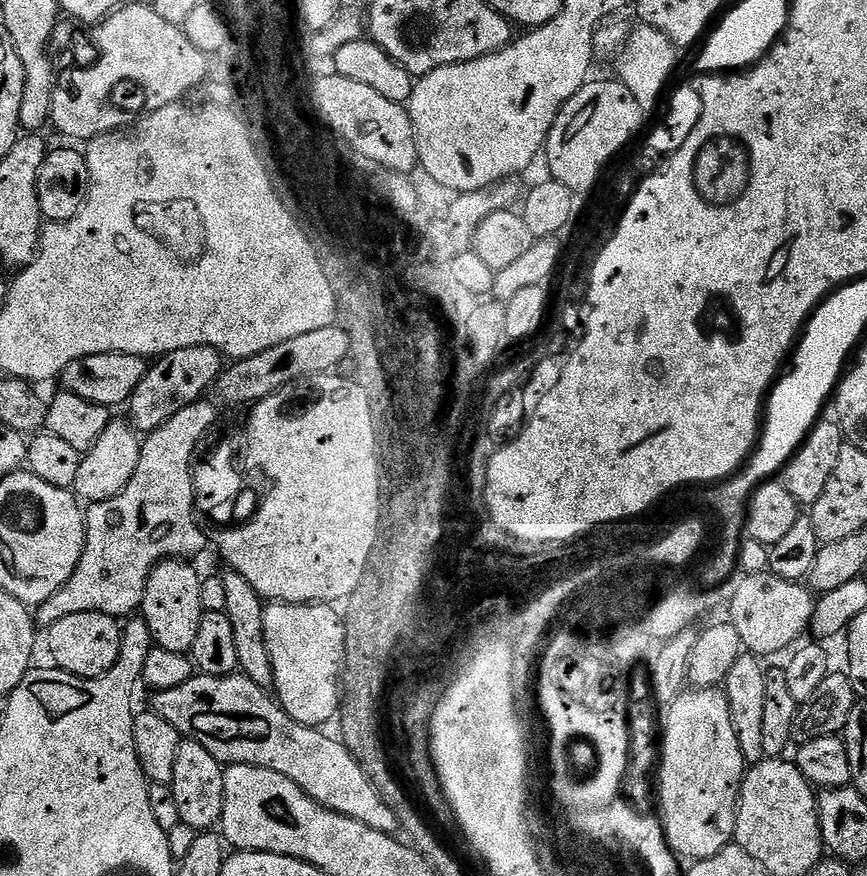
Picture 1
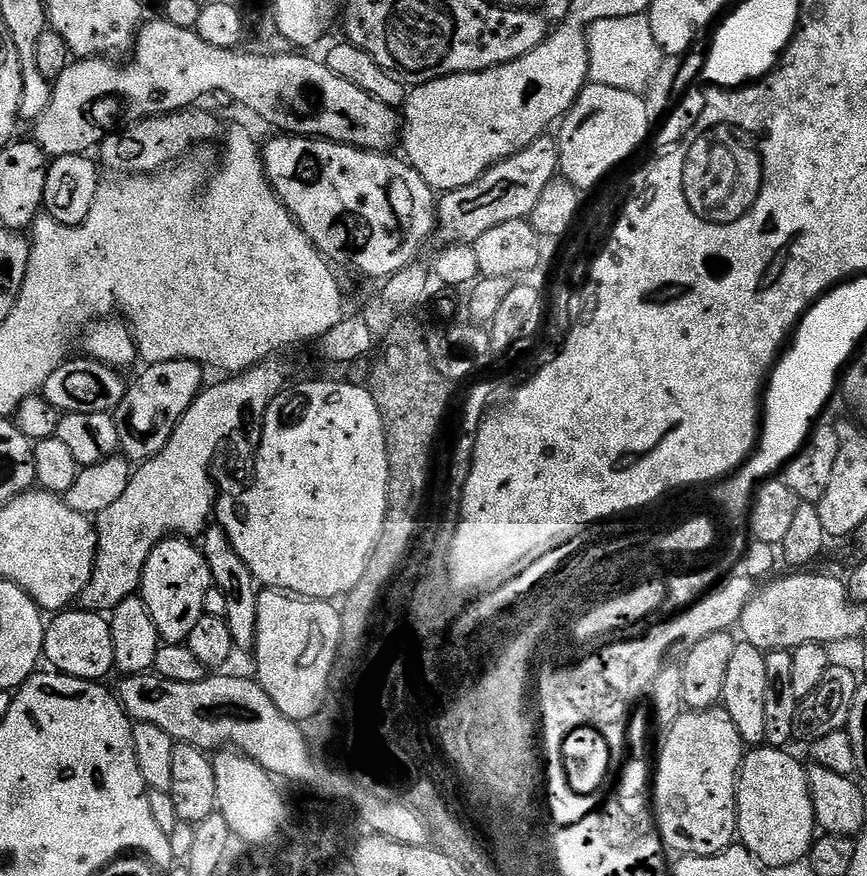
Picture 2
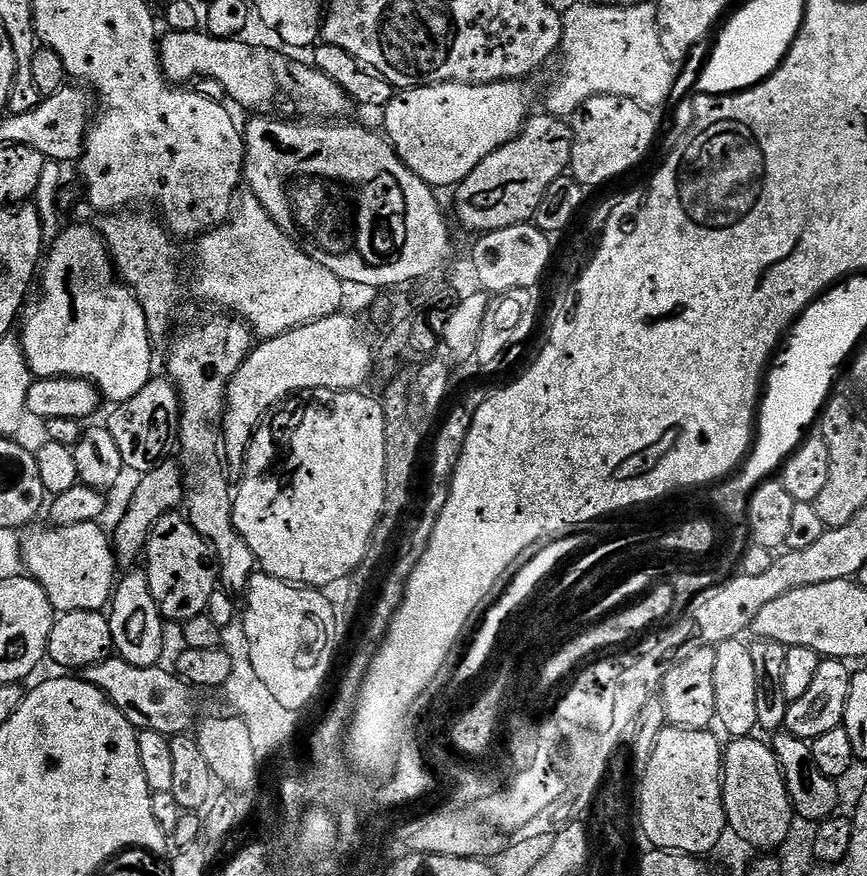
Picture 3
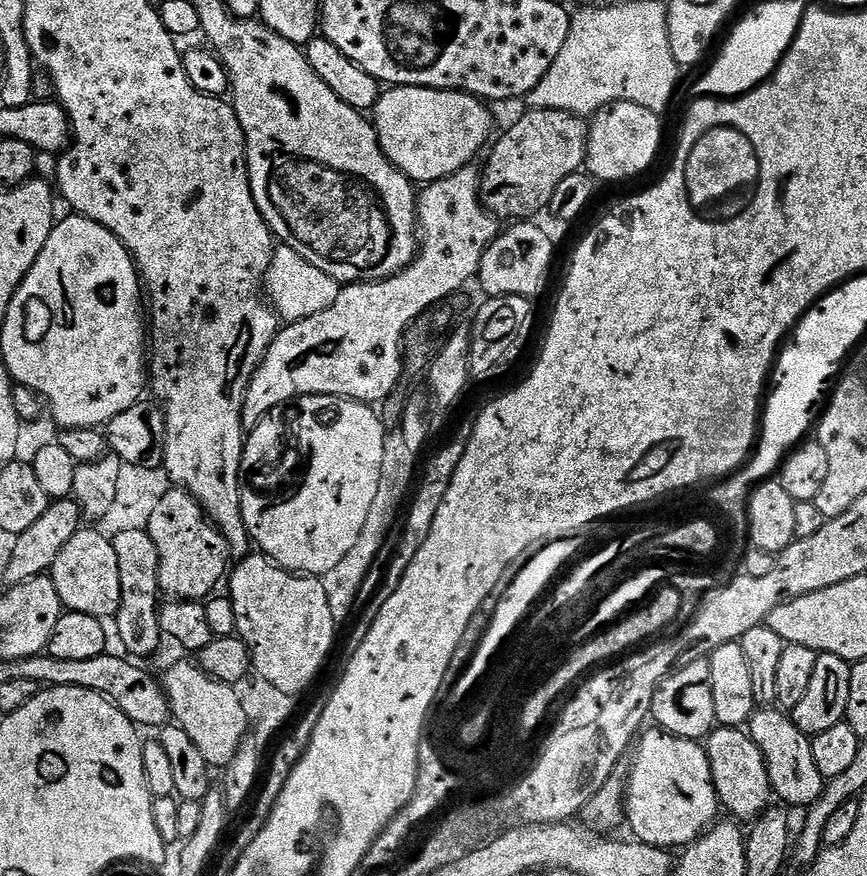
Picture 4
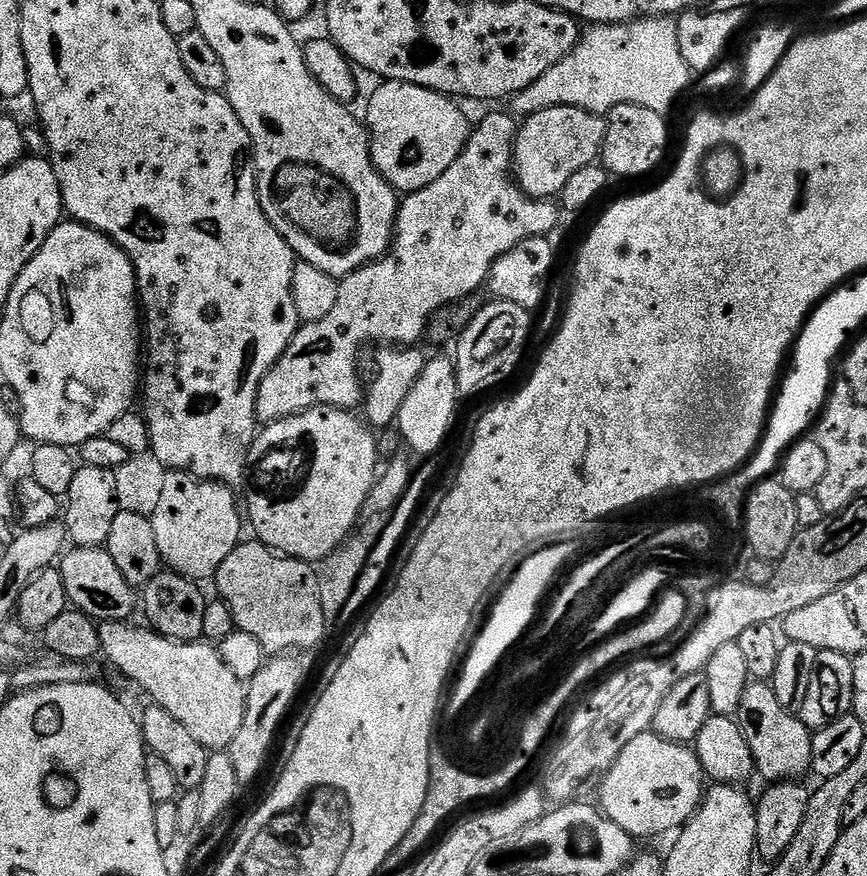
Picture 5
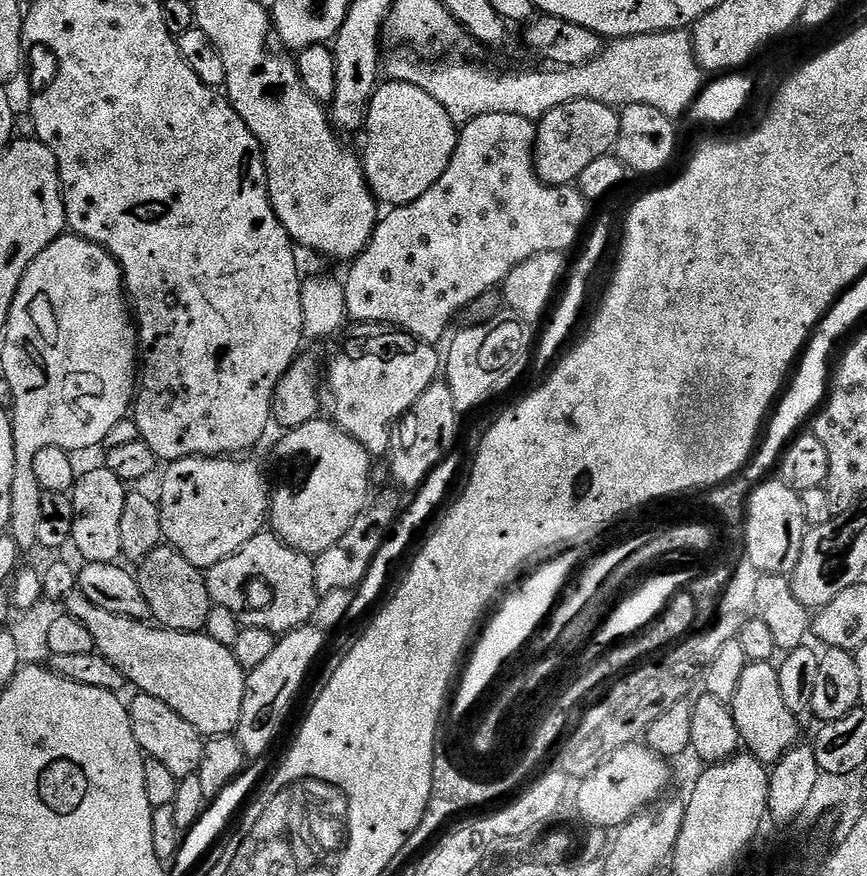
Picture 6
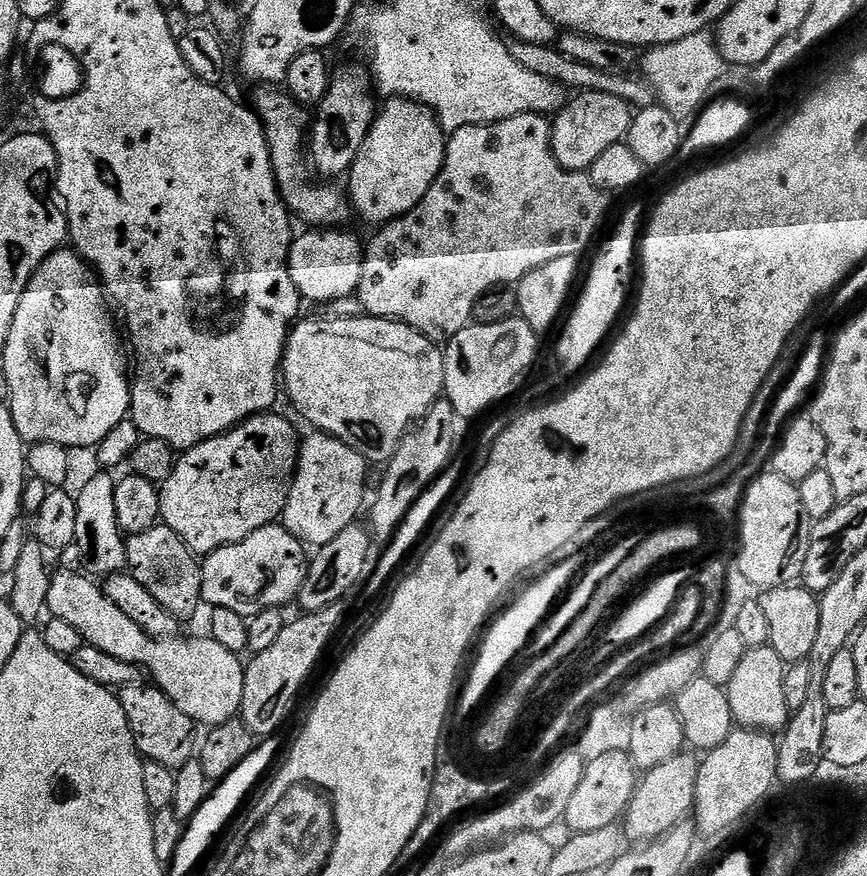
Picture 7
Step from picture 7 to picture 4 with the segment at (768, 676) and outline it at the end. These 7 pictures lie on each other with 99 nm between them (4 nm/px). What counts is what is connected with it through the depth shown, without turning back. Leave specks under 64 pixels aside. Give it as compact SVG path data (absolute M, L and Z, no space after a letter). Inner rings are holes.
M776 706L757 707L747 722L746 731L762 750L775 799L789 809L807 810L820 797L826 783L818 771L818 765L814 763L814 750L809 736L794 726L789 713Z

